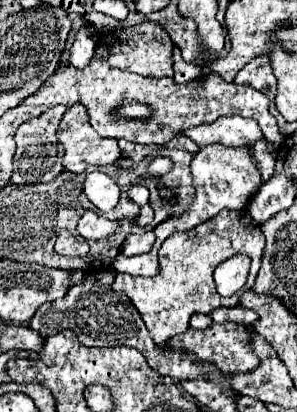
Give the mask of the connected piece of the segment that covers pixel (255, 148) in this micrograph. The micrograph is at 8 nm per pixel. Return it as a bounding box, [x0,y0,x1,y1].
[250,140,276,184]

